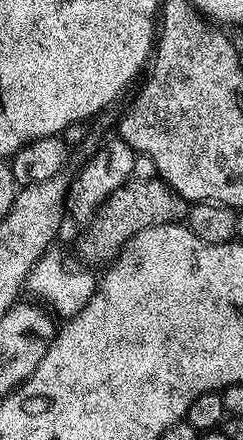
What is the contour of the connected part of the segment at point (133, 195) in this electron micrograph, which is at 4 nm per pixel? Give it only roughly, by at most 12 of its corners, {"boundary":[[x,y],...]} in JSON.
{"boundary":[[134,178],[101,202],[77,239],[108,265],[127,241],[181,223],[186,199],[164,179]]}

